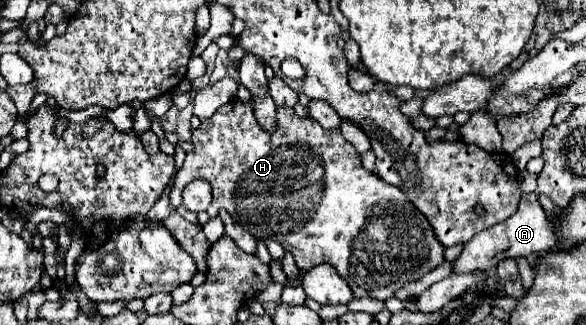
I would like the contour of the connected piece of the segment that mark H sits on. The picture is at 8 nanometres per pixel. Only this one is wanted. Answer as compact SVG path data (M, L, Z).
M234 99L234 101L226 103L224 107L220 107L212 117L204 119L198 129L192 129L192 143L194 143L194 149L192 149L192 153L186 155L186 161L184 161L182 169L176 175L176 183L190 183L194 179L206 179L212 185L212 203L210 203L210 209L208 209L210 217L216 217L220 213L220 209L224 207L232 215L232 219L236 219L236 223L240 223L246 231L250 231L258 241L274 239L286 251L290 251L294 255L294 261L296 261L296 265L298 265L298 269L302 273L310 271L314 265L330 263L340 273L340 277L350 285L350 289L354 291L354 297L374 297L374 299L386 301L404 283L408 283L410 279L420 279L422 275L426 275L428 271L432 271L436 265L440 265L444 261L444 257L442 257L444 247L438 243L438 239L436 239L436 235L434 235L428 219L406 199L406 195L398 187L388 185L376 173L370 173L370 171L366 171L362 167L358 151L342 137L340 129L326 131L326 129L320 127L320 123L316 119L312 119L312 117L300 119L300 117L296 117L294 109L278 107L278 129L270 135L268 131L264 131L256 123L254 113L252 113L252 101L242 103L240 99Z

